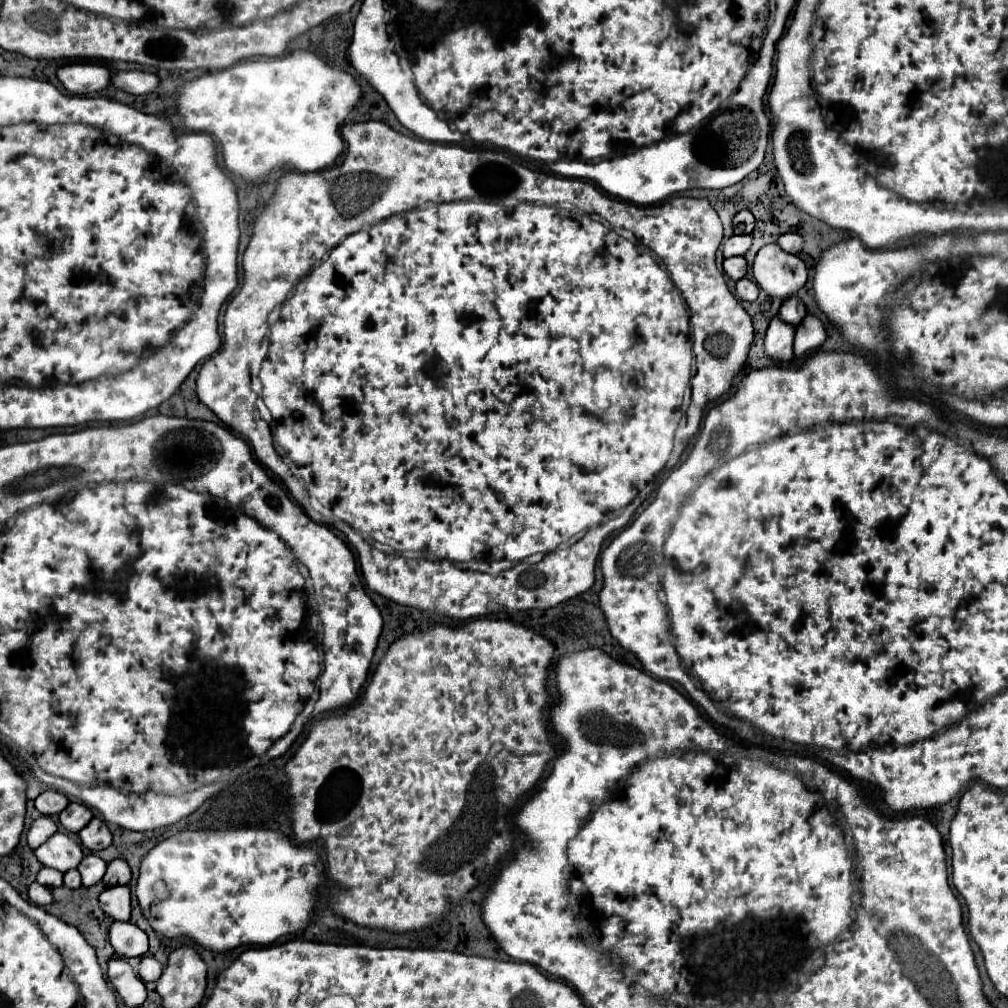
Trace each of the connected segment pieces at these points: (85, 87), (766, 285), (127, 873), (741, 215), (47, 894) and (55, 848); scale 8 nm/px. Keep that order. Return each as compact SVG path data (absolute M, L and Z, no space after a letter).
M72 63L56 71L62 87L72 95L86 95L104 89L110 83L110 71L102 65Z
M776 243L764 245L754 259L754 281L770 297L786 299L804 287L808 269L796 255L782 251Z
M114 859L108 863L108 869L102 881L106 883L106 887L114 887L114 885L128 885L130 879L132 879L132 871L128 863L124 859Z
M742 209L734 215L734 233L738 235L744 235L744 233L752 233L754 229L754 217L750 211Z
M36 881L28 887L28 897L30 897L30 901L32 901L32 903L36 903L36 905L50 905L50 903L54 901L52 891L50 891L50 889L46 889L44 885L36 883Z
M58 831L36 849L36 857L44 867L52 867L66 873L70 869L76 869L84 855L76 841Z

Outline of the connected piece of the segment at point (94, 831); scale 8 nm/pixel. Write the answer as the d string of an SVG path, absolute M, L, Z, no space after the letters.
M92 819L80 833L82 843L90 849L90 851L100 851L106 849L112 843L112 833L108 829L108 825L102 819Z

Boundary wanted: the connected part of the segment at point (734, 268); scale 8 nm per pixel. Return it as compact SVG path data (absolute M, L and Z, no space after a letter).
M730 257L724 259L724 271L728 277L732 277L734 281L742 279L746 275L746 259L744 257Z

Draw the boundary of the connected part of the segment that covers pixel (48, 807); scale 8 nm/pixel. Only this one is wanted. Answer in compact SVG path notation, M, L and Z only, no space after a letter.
M44 791L36 797L36 809L42 815L58 815L68 805L68 797L58 791Z

